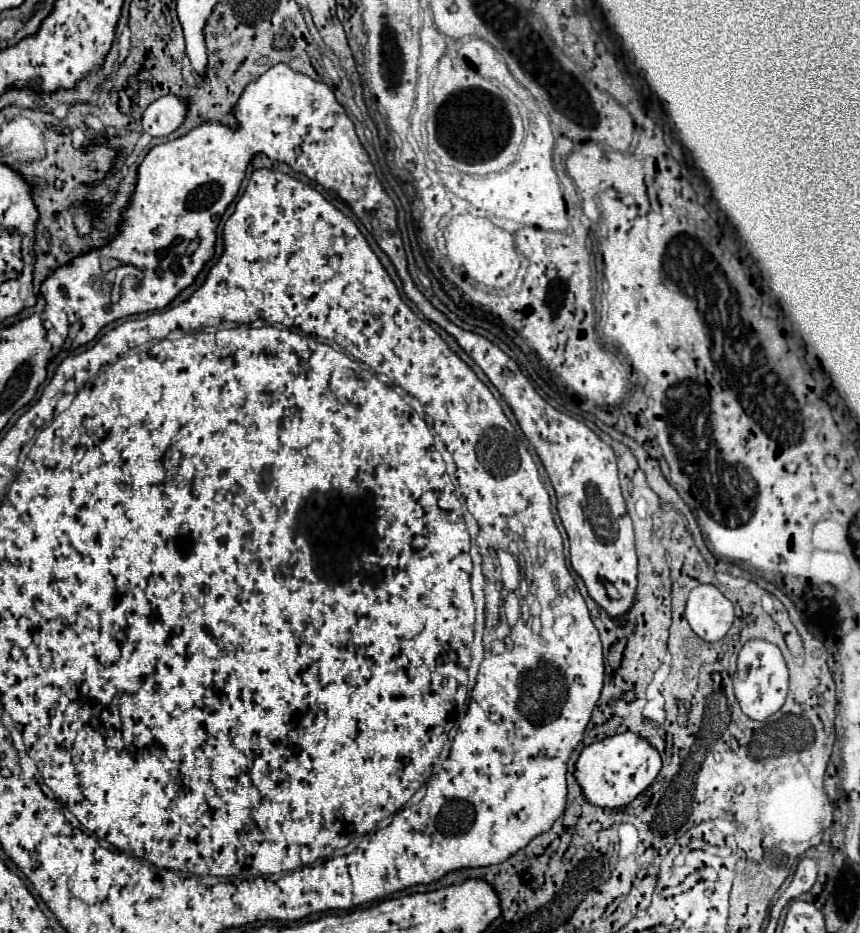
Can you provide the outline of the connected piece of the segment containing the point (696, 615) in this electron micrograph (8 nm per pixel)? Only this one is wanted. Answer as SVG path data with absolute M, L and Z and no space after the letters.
M698 585L692 591L692 631L704 641L722 639L734 621L734 605L714 585Z

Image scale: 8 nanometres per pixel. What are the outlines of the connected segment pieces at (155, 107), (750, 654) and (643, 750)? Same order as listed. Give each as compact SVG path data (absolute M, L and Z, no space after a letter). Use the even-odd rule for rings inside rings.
M160 97L142 115L142 129L152 137L166 137L180 127L186 117L186 101L180 97Z
M762 639L748 641L740 651L738 669L734 673L734 695L740 703L740 709L750 719L764 721L784 705L786 691L788 691L788 669L780 649Z
M620 733L586 747L576 763L574 775L590 803L616 809L620 805L628 805L636 795L640 795L656 779L660 767L660 755L646 739L634 733Z

